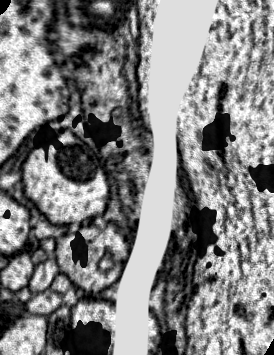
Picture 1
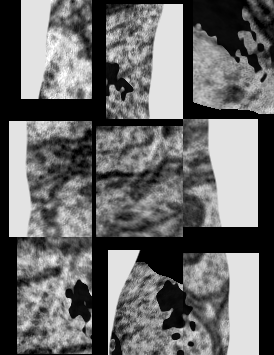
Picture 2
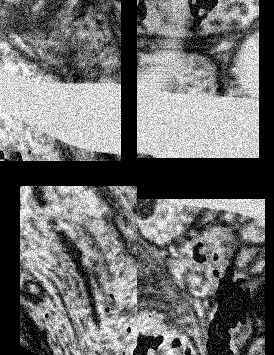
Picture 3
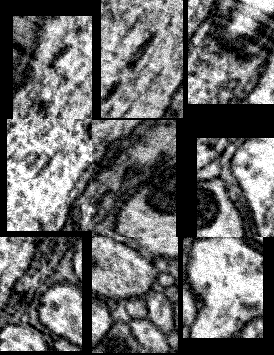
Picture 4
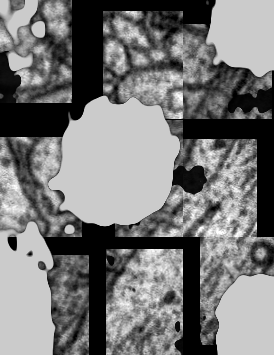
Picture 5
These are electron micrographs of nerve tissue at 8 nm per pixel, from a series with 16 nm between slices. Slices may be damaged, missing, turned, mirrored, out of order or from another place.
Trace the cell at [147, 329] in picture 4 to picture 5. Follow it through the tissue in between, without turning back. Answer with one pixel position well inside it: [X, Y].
[132, 35]

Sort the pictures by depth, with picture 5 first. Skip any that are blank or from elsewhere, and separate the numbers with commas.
5, 3, 1, 2, 4

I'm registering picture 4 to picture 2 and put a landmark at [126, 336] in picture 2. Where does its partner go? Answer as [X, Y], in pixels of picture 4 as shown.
[33, 180]

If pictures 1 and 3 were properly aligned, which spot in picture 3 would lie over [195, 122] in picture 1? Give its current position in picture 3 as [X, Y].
[82, 215]

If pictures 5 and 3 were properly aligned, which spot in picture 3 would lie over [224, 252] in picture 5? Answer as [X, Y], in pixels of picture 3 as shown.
[42, 258]

